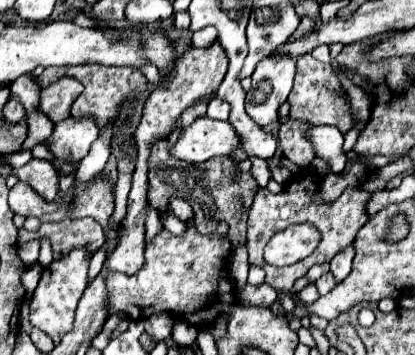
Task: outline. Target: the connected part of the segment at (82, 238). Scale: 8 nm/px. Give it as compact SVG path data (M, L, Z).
M76 218L76 220L62 220L62 222L43 223L38 232L28 232L24 228L18 230L18 244L24 244L32 238L46 236L51 242L53 258L66 256L72 248L86 246L88 250L96 252L104 242L102 226L94 218Z

